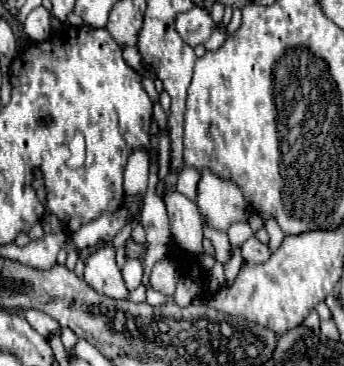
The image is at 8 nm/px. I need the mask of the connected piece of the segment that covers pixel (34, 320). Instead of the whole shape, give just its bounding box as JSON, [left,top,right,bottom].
[24,308,60,336]

